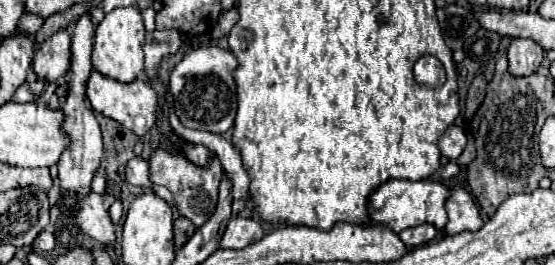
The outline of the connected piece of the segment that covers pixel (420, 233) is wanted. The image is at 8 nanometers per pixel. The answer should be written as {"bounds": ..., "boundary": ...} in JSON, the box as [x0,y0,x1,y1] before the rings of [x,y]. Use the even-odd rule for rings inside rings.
{"bounds":[400,224,436,248],"boundary":[[[420,224],[414,228],[408,228],[404,232],[400,232],[400,240],[408,246],[408,248],[416,248],[422,244],[432,242],[436,236],[436,228],[432,224]]]}

